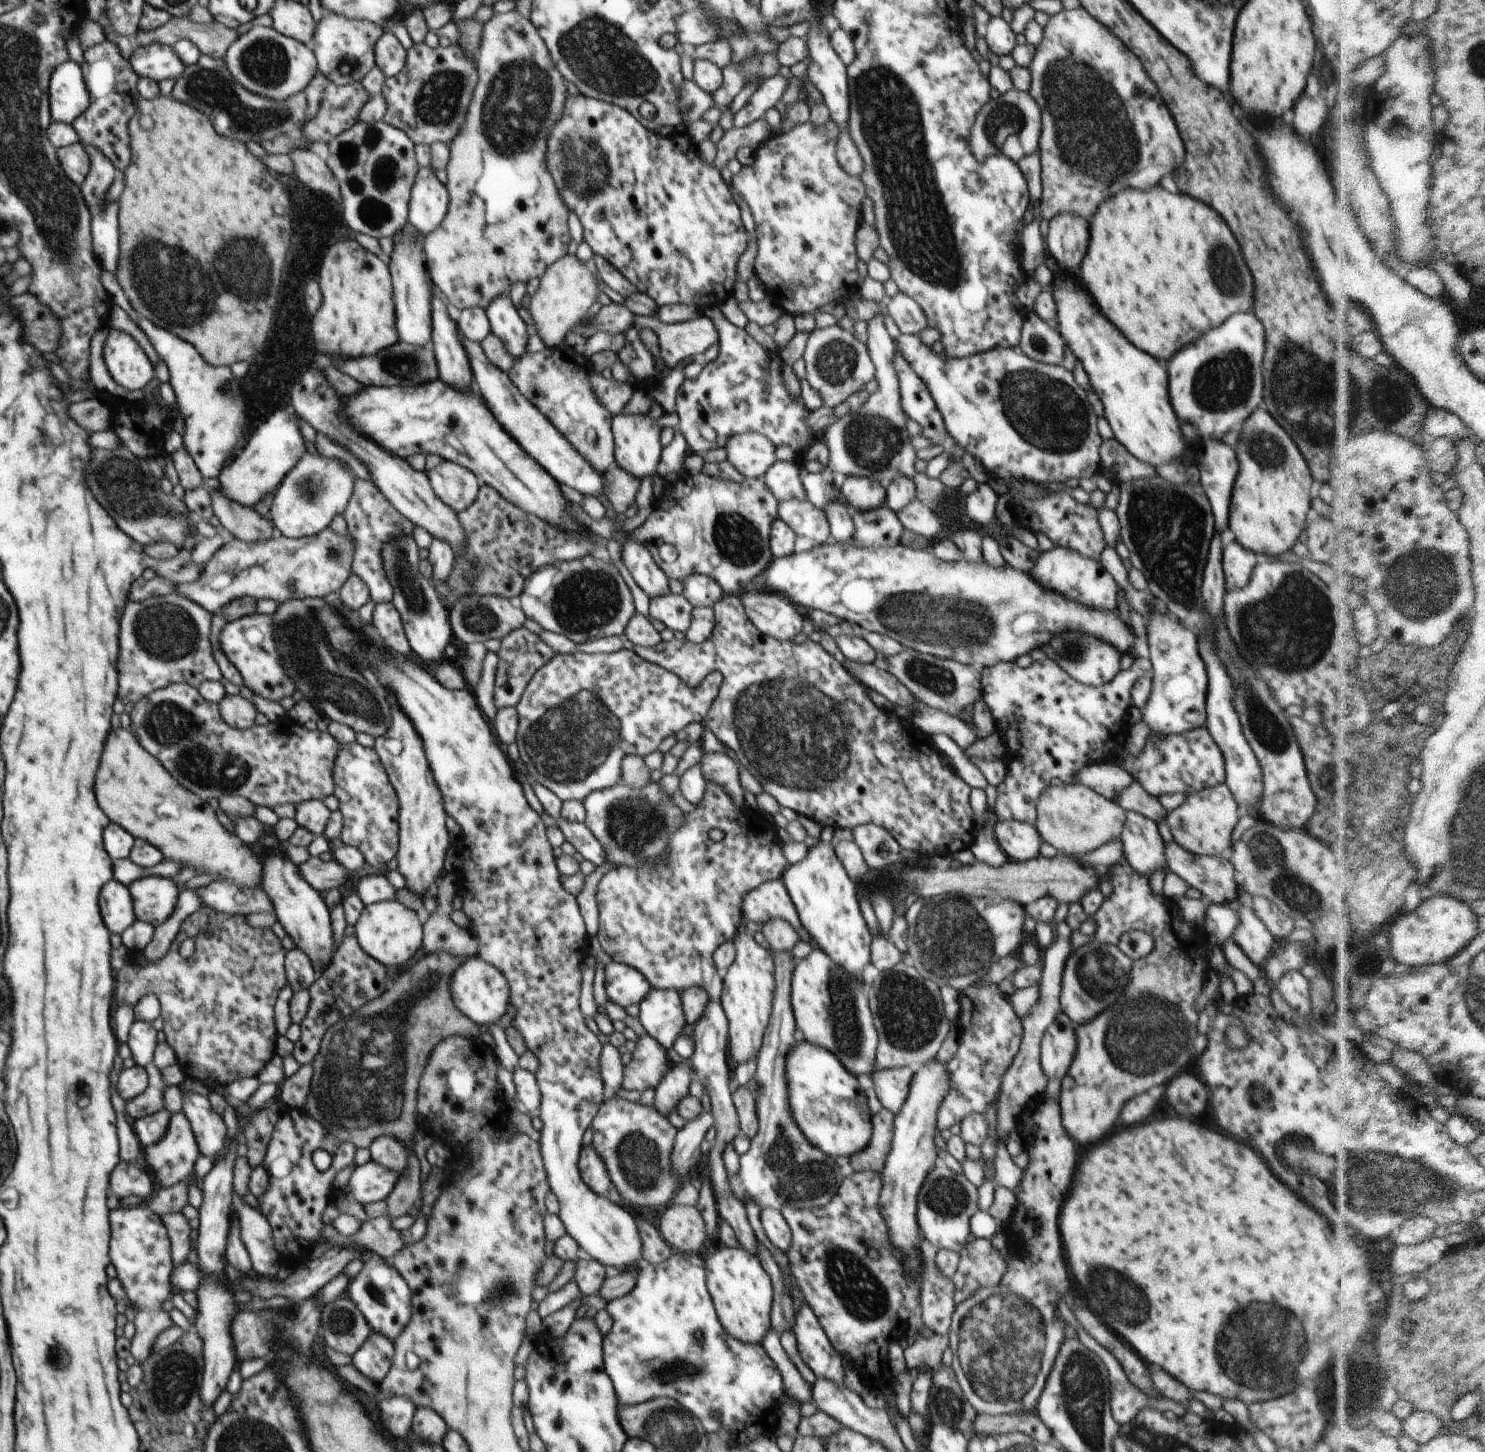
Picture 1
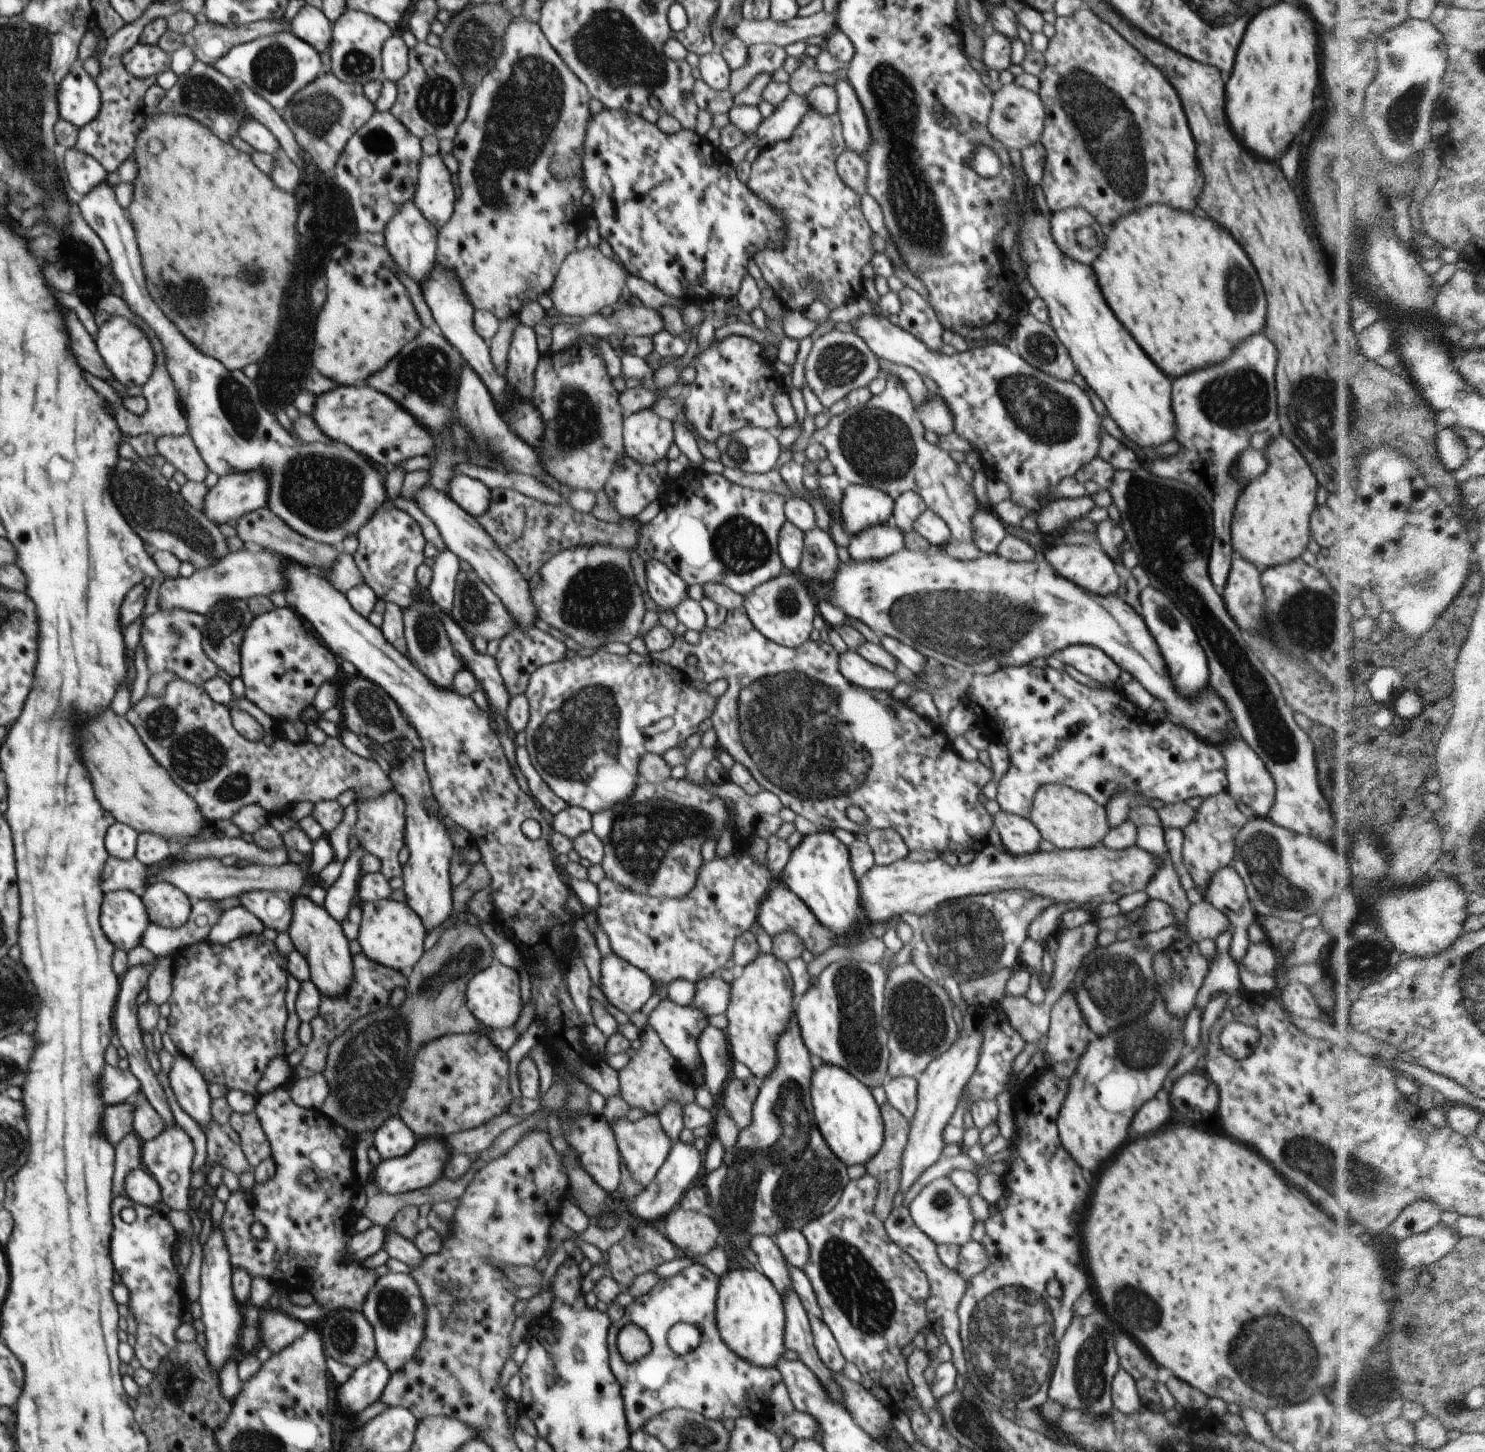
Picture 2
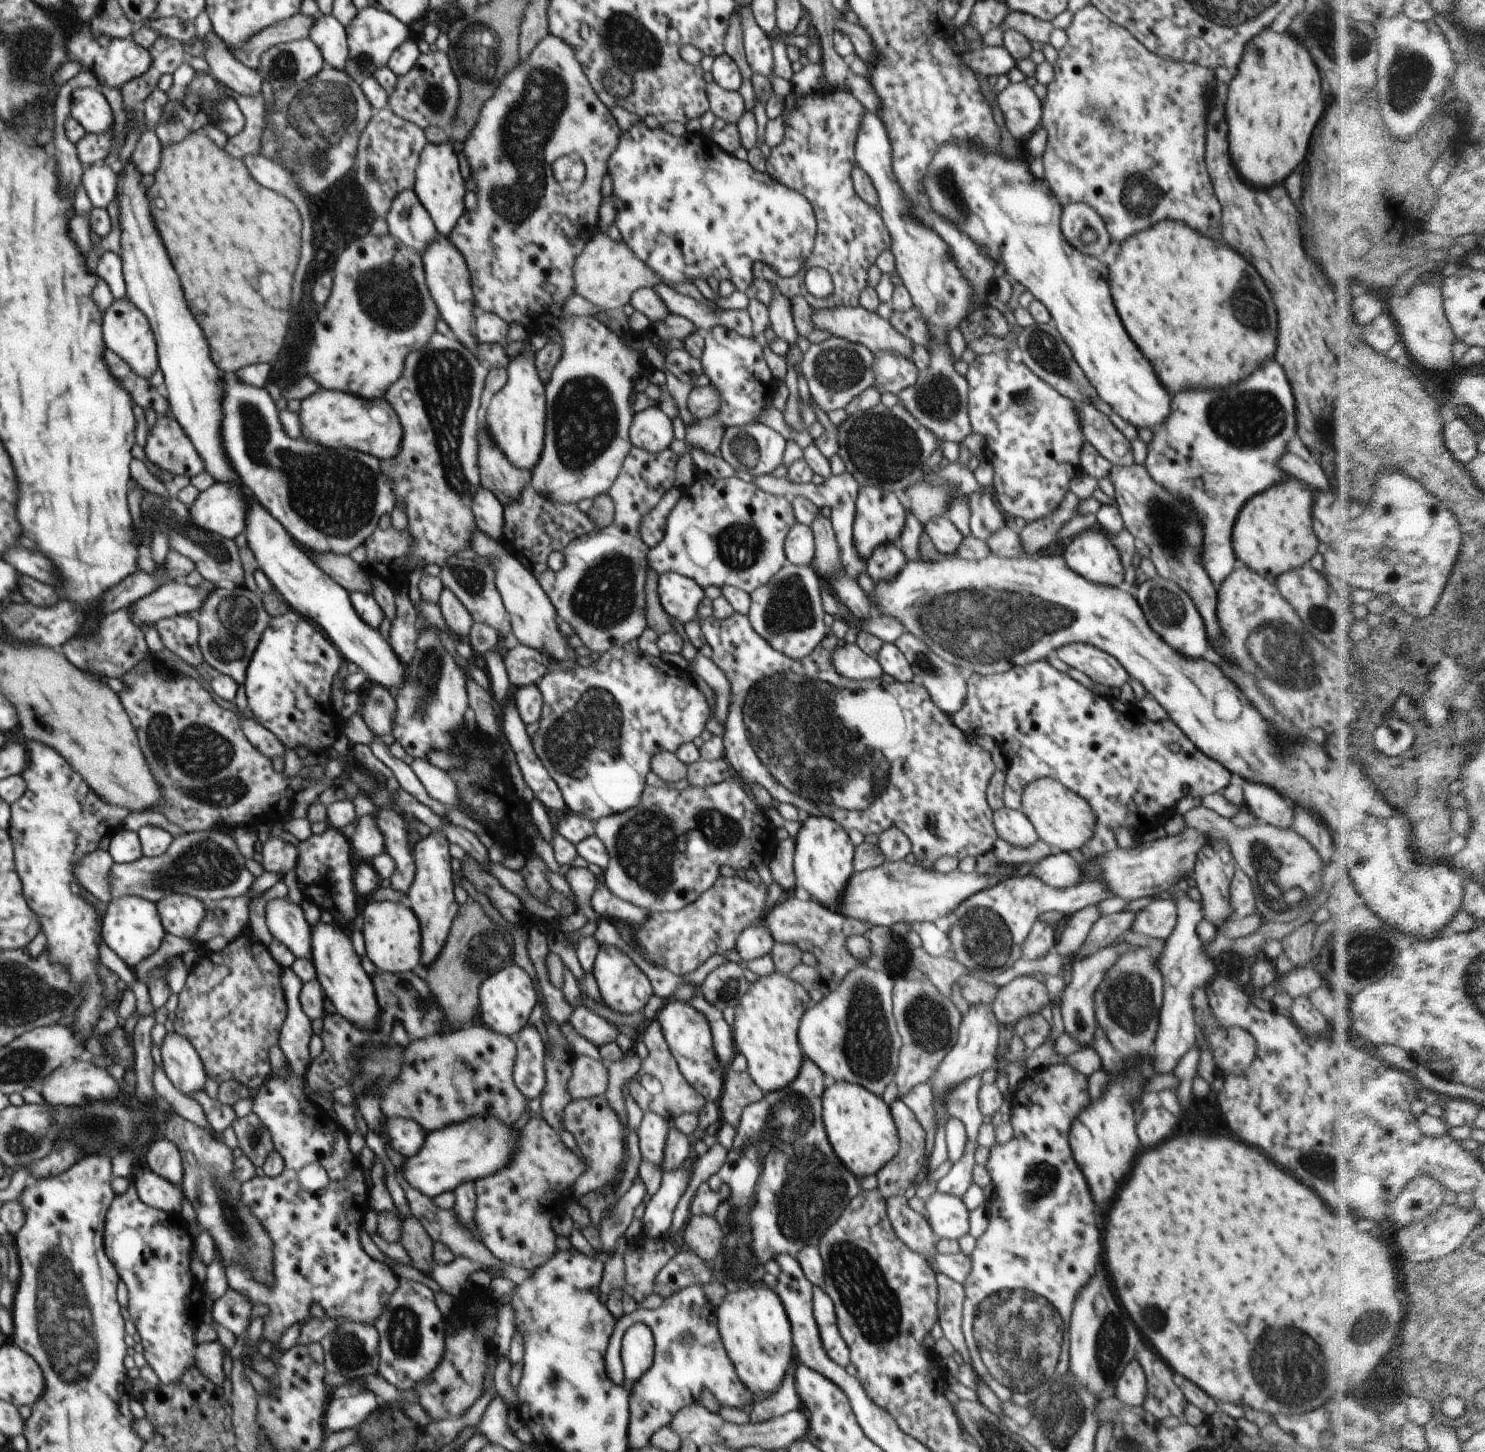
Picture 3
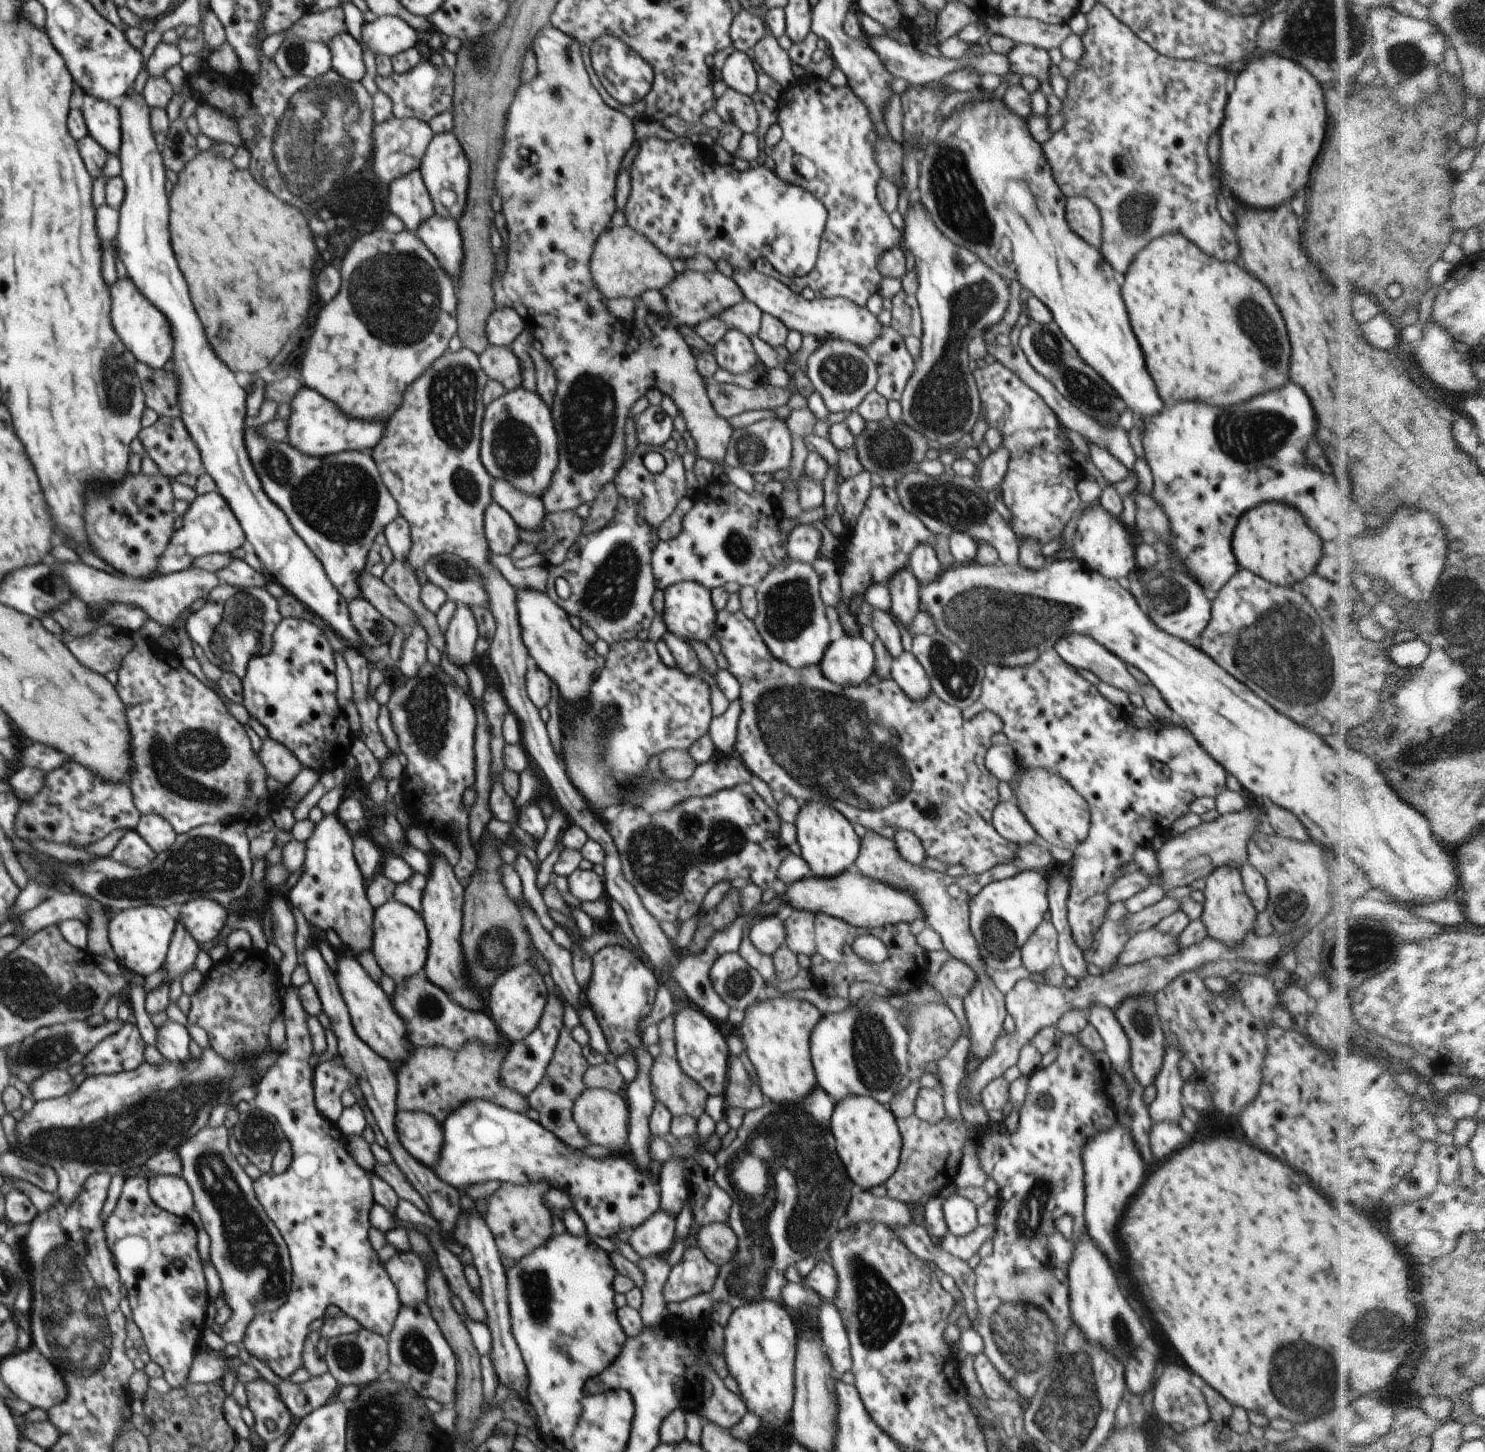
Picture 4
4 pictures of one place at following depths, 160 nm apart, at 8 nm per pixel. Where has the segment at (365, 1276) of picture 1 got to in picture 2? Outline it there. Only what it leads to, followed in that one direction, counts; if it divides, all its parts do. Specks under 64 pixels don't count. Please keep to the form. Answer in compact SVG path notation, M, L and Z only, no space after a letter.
M389 1273L379 1276L377 1284L368 1288L368 1296L362 1304L361 1314L370 1322L374 1330L377 1356L387 1366L391 1375L402 1371L405 1363L414 1359L416 1350L424 1338L424 1316L426 1306L420 1288L411 1274Z

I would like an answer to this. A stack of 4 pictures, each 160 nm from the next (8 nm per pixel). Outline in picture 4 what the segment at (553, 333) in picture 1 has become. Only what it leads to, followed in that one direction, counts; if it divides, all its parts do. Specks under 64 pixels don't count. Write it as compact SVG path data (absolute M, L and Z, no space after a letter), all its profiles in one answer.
M608 226L596 241L591 259L593 281L606 299L636 298L647 290L662 290L676 272L670 260L647 236L628 226Z

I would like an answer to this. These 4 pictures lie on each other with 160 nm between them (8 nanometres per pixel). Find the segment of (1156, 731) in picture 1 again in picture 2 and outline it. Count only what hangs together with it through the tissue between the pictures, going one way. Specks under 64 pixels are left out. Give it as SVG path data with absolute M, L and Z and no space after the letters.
M1149 584L1140 590L1139 596L1142 618L1158 643L1177 691L1185 697L1196 696L1204 686L1208 687L1210 671L1206 653L1200 646L1195 628L1192 628L1192 623L1178 609L1178 605L1160 589Z

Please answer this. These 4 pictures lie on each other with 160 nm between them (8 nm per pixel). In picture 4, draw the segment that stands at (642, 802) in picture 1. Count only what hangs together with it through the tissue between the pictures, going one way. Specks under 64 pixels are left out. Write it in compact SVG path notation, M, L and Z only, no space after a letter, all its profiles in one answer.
M750 783L721 790L707 797L687 798L671 811L649 815L641 806L624 808L620 814L613 812L604 817L608 832L616 843L625 879L628 879L648 912L659 922L686 922L698 914L704 896L714 884L734 876L756 884L763 892L774 888L777 872L783 860L791 854L789 846L781 839L781 818L770 809Z

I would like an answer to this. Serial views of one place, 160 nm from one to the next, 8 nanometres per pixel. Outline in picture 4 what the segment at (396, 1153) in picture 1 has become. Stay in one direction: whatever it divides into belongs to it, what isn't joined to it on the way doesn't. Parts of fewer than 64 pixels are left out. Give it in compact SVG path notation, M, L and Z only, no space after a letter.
M399 1110L395 1131L402 1146L420 1164L431 1167L440 1158L444 1144L443 1125L427 1112Z

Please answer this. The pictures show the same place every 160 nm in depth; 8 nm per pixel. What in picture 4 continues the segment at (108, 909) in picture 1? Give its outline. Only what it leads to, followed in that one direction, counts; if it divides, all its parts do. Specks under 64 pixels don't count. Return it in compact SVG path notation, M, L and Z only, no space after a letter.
M154 905L124 909L113 914L107 926L109 941L117 956L116 961L126 973L138 973L146 977L161 968L169 951L175 921L172 910Z

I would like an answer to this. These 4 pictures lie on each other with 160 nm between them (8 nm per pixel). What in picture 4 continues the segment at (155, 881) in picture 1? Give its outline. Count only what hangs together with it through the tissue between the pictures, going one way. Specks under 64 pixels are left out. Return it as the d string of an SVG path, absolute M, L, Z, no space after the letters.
M204 897L192 899L172 911L200 944L218 938L230 914L224 904Z

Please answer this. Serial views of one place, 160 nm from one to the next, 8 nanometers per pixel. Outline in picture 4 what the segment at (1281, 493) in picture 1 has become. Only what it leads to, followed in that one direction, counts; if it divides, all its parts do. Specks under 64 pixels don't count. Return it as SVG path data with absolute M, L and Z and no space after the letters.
M1262 504L1239 518L1231 542L1240 568L1251 570L1264 580L1283 587L1294 587L1315 572L1328 546L1295 508L1284 504Z

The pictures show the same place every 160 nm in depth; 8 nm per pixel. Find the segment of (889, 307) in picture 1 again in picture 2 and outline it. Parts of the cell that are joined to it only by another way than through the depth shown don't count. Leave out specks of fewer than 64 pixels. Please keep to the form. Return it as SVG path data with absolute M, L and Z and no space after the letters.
M908 286L898 292L900 312L898 326L916 336L930 350L941 353L943 326L940 324L930 304L916 290Z

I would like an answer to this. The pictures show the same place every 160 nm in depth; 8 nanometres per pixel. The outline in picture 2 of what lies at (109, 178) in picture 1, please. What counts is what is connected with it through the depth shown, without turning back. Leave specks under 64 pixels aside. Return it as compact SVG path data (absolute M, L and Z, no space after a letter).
M108 181L99 184L86 196L78 197L77 203L84 220L102 239L109 252L114 274L122 284L124 300L136 315L148 323L164 346L166 369L177 391L180 408L187 419L188 433L209 471L214 472L219 478L251 471L263 473L269 485L267 508L270 508L278 518L282 518L282 522L286 522L289 528L301 536L341 548L342 540L346 536L356 535L388 500L385 483L390 468L386 470L386 473L379 472L368 459L337 441L332 441L330 444L322 442L304 444L293 437L286 428L280 425L276 416L263 406L254 381L249 380L242 370L230 372L218 360L206 354L200 354L180 334L179 329L166 318L166 313L158 308L154 292L146 288L132 223L126 220L126 210L120 206L115 190L111 188Z

